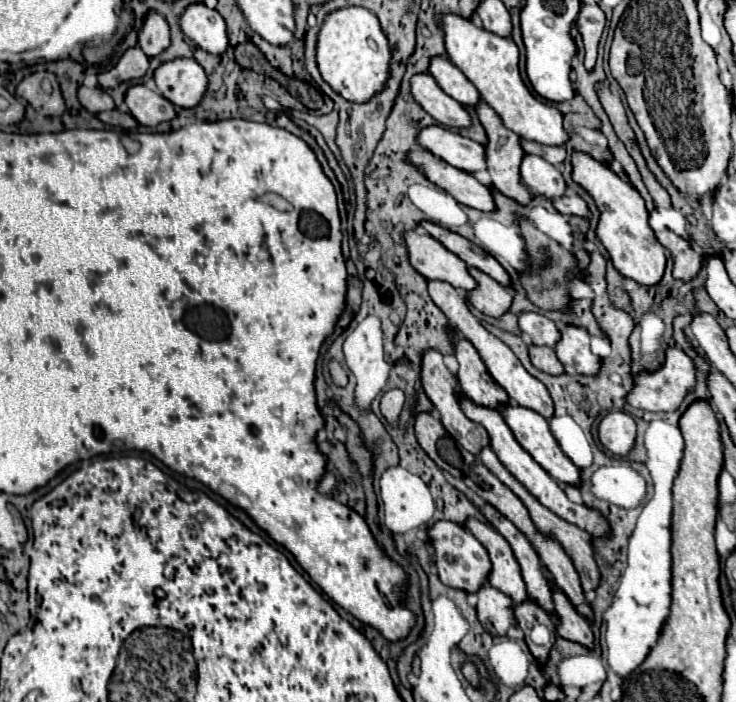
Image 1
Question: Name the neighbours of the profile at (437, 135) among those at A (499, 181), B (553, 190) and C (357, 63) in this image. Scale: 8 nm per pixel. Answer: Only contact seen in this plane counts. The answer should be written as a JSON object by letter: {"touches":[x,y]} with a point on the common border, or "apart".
{"A":{"touches":[484,156]},"B":"apart","C":"apart"}

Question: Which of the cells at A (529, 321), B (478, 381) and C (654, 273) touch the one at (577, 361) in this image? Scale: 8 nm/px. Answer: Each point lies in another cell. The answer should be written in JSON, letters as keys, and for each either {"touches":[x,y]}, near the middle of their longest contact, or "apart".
{"A":{"touches":[559,338]},"B":"apart","C":"apart"}

